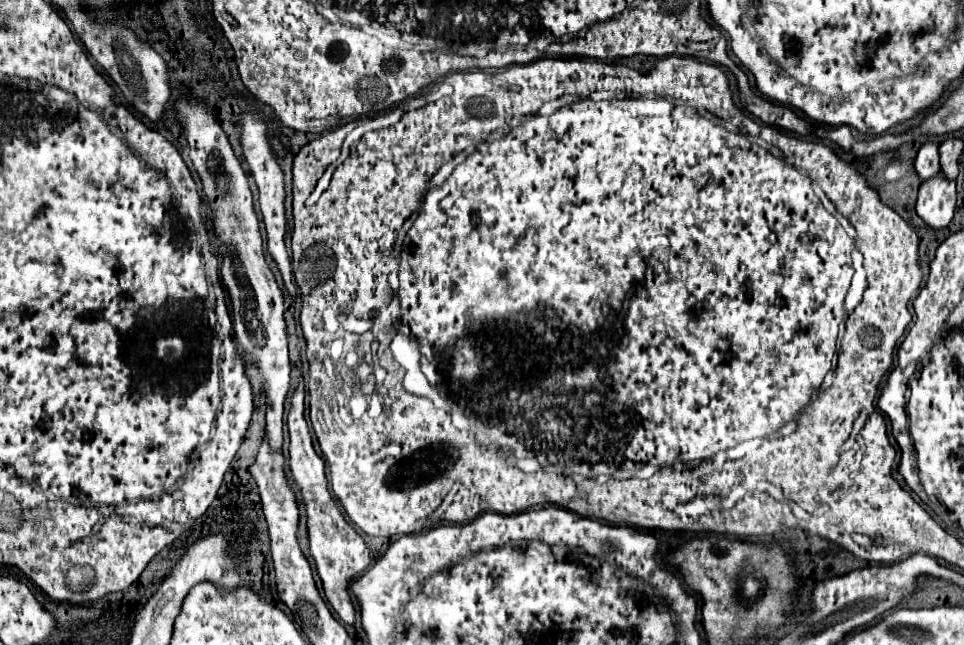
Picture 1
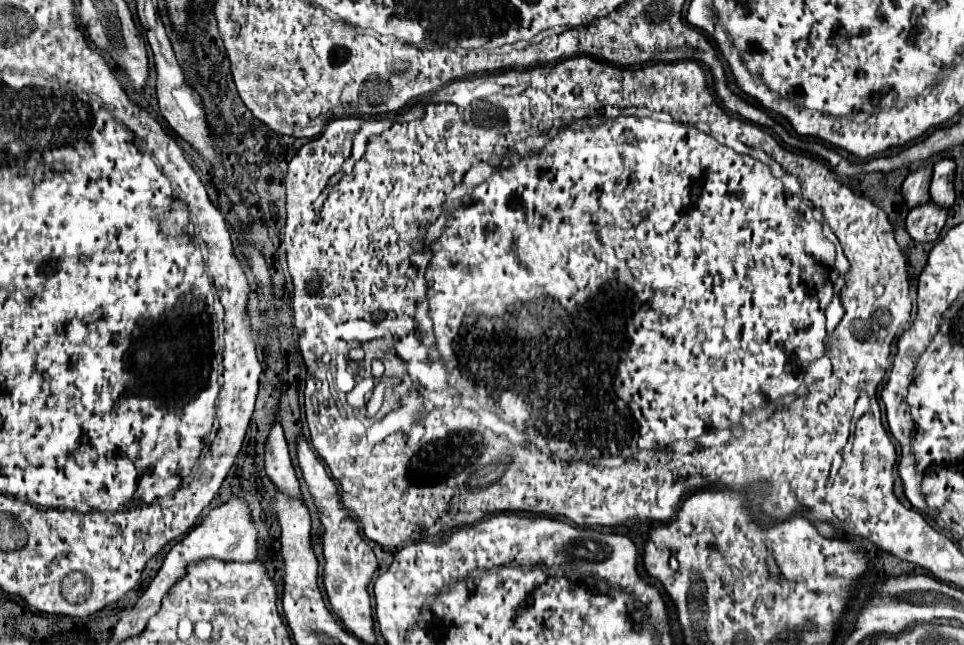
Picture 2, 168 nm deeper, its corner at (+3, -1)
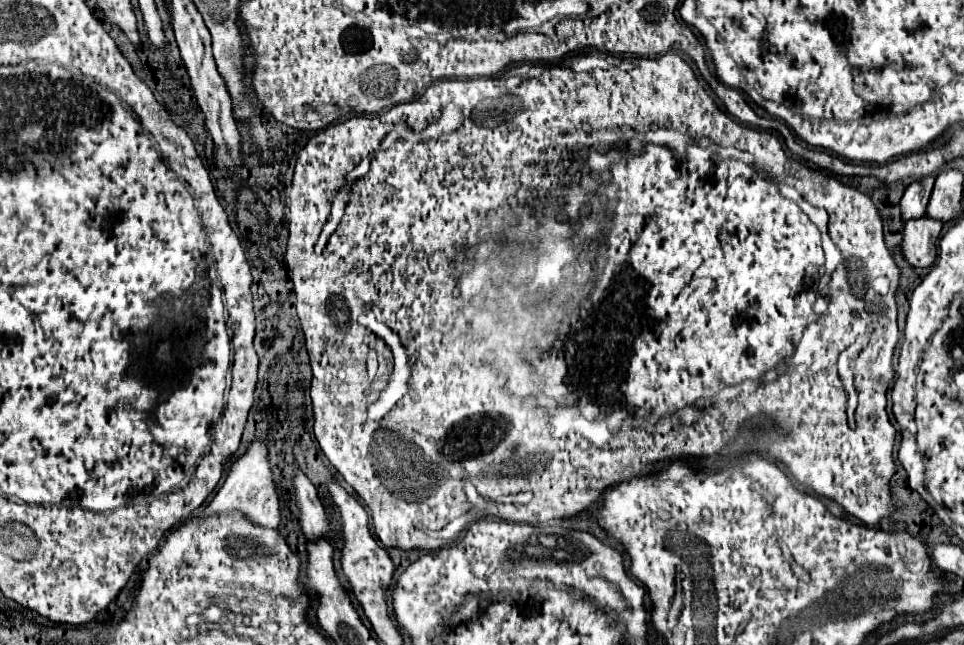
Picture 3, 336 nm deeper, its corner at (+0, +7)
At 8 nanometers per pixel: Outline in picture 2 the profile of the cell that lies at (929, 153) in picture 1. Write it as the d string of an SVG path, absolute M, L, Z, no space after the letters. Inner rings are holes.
M924 165L906 177L906 181L902 183L902 195L904 195L908 209L914 209L914 207L930 201L930 193L928 193L930 179L932 179L932 167L930 165Z

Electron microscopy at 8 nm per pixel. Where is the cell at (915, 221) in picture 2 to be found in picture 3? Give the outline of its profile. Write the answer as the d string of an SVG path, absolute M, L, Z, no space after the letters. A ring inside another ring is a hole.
M919 217L905 223L903 231L903 257L913 267L929 267L937 257L937 239L943 223L931 217Z

